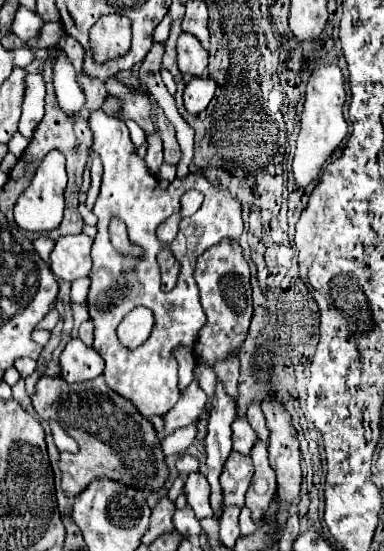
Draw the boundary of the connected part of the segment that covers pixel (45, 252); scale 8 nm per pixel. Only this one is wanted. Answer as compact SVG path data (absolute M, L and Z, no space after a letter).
M40 236L40 238L36 238L32 244L34 244L34 250L38 252L38 256L40 256L44 262L48 262L50 252L54 250L56 242L54 242L54 240L50 240L48 236Z

